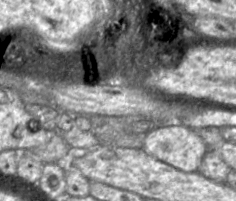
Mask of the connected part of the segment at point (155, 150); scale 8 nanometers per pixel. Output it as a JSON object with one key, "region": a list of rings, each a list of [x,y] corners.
{"region":[[[183,125],[157,127],[147,134],[142,149],[155,159],[186,173],[198,172],[208,151],[197,132]]]}

